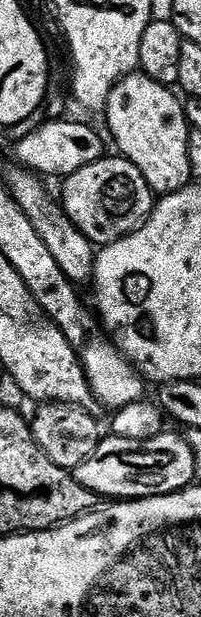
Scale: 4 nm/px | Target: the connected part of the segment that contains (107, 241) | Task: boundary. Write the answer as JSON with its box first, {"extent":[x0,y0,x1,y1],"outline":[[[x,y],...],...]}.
{"extent":[61,156,157,248],"outline":[[[104,156],[77,172],[66,175],[61,205],[63,212],[92,244],[102,248],[112,246],[125,237],[125,220],[142,226],[151,215],[157,201],[145,176],[134,164],[122,156]]]}

